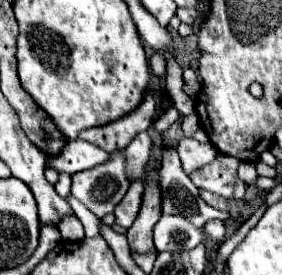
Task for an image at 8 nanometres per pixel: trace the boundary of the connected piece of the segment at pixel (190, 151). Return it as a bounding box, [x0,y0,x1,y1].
[177,138,217,176]

